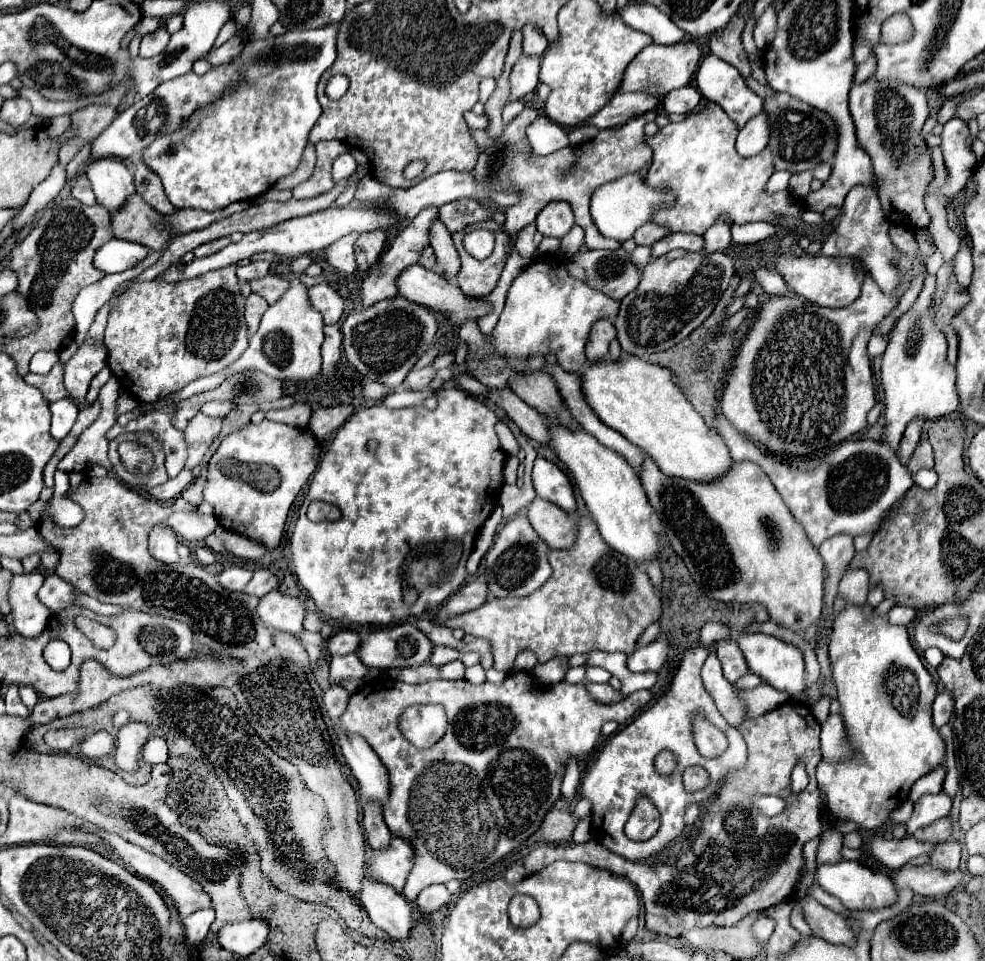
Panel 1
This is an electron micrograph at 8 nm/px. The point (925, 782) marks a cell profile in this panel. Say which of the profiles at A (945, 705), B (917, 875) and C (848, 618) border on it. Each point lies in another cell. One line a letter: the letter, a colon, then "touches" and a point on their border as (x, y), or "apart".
A: apart
B: apart
C: touches (921, 776)

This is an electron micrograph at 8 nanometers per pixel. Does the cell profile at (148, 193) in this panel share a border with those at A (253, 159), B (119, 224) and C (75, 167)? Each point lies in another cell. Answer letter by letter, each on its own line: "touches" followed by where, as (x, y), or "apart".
A: touches (161, 183)
B: touches (150, 204)
C: apart

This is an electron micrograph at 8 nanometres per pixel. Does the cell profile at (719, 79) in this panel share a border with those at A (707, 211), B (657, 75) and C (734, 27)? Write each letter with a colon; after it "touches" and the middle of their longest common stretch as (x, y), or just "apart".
A: touches (725, 111)
B: touches (696, 69)
C: touches (729, 63)

